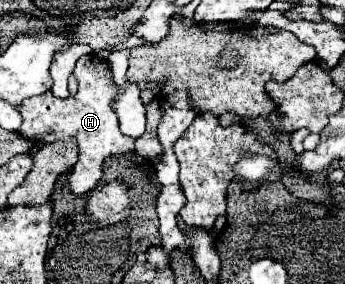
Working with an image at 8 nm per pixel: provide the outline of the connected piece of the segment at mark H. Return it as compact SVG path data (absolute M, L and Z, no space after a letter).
M88 54L78 60L74 74L80 84L78 94L74 98L70 96L62 100L62 98L56 98L52 92L46 92L42 96L32 96L24 100L20 108L24 122L18 132L24 138L36 140L42 144L76 138L80 154L78 154L78 168L74 168L70 174L70 190L74 194L86 194L100 182L104 160L114 154L134 152L134 140L120 132L116 112L110 106L110 100L116 96L110 64L98 58L96 54Z

